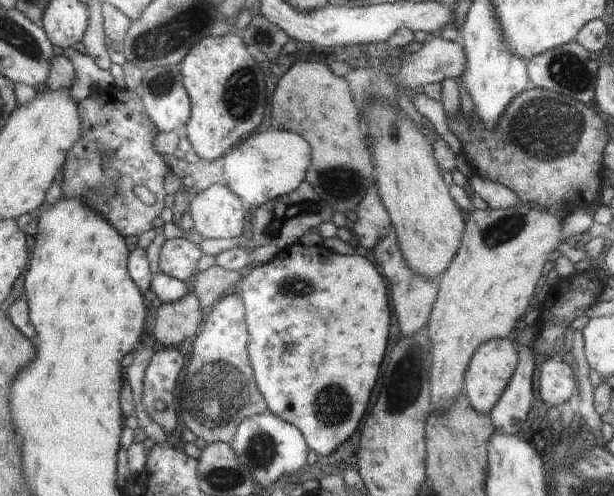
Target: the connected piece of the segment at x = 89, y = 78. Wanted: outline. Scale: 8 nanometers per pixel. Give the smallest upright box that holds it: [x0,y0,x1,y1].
[62,47,115,103]

